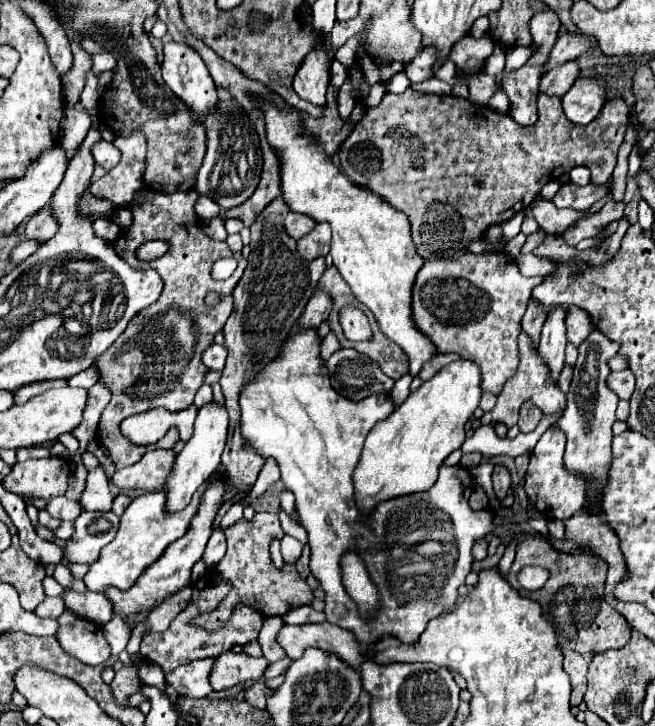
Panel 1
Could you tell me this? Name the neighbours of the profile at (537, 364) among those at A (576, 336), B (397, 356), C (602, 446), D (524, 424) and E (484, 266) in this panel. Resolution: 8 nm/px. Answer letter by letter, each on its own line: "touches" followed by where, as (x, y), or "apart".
A: apart
B: apart
C: touches (566, 403)
D: touches (533, 403)
E: touches (518, 362)

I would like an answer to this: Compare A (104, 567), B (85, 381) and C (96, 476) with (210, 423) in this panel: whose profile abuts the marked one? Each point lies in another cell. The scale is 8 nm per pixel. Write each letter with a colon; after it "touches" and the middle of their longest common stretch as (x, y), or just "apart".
A: touches (187, 504)
B: apart
C: apart

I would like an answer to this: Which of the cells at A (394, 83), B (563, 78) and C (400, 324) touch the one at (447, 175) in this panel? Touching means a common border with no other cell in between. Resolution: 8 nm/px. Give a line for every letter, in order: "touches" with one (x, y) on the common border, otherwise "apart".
A: touches (398, 93)
B: touches (550, 95)
C: touches (407, 219)

